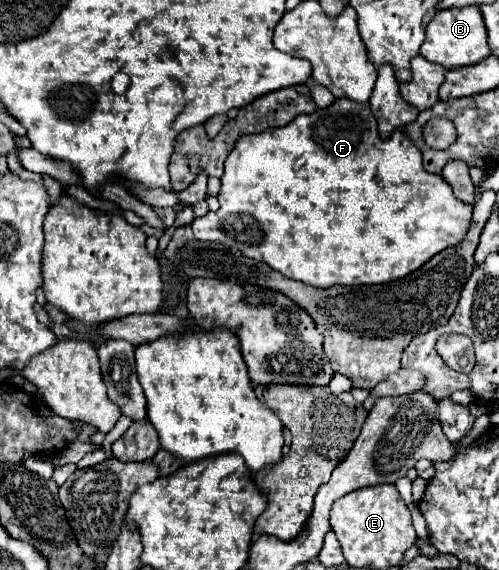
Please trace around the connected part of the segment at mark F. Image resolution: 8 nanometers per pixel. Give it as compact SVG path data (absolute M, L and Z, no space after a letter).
M346 98L336 100L332 106L316 110L314 114L296 116L290 124L286 124L286 128L270 128L270 130L260 132L260 134L242 136L236 142L230 156L226 158L226 168L224 168L220 182L222 182L222 188L218 194L220 208L216 212L208 212L200 218L194 218L194 222L190 224L194 230L194 238L204 240L204 242L220 242L224 246L234 246L244 256L258 260L258 262L266 262L270 268L282 272L284 276L288 276L292 280L300 280L300 282L310 284L310 286L316 286L316 288L330 288L334 284L342 284L342 286L384 284L384 282L390 282L396 278L404 278L406 274L418 270L434 254L442 252L448 246L456 246L464 238L468 224L470 224L470 216L472 216L472 206L462 204L452 194L450 184L446 184L446 180L442 176L436 176L436 174L430 174L424 170L422 154L402 134L402 130L396 130L390 134L390 138L382 140L378 136L376 118L372 116L370 106L358 104L358 102L352 102Z

